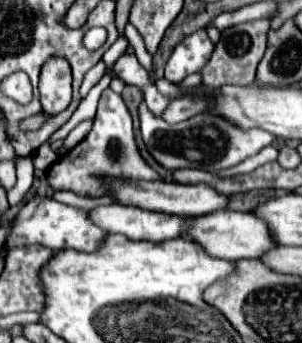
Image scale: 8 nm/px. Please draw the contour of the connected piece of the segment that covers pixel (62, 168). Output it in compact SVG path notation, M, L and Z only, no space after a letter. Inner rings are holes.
M106 88L100 96L98 112L90 134L68 154L64 154L56 164L52 164L48 170L48 182L52 188L72 190L80 196L90 196L90 198L106 196L106 188L100 180L96 180L96 176L114 176L114 178L132 178L132 180L160 178L138 154L134 132L132 132L132 116L126 110L122 96L112 92L110 88Z

